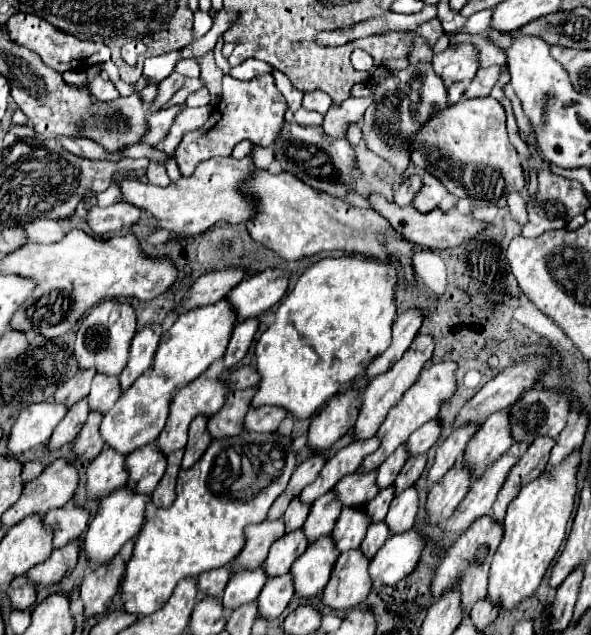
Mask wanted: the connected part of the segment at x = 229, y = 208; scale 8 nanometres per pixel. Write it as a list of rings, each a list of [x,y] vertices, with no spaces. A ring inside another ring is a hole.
[[[228,156],[228,158],[210,158],[206,162],[200,162],[192,176],[188,178],[182,176],[176,182],[170,182],[170,186],[166,188],[144,184],[136,178],[124,178],[116,184],[120,188],[120,196],[124,202],[152,214],[152,218],[156,220],[156,228],[166,230],[170,238],[178,240],[184,236],[206,232],[218,222],[226,222],[226,224],[246,222],[252,216],[254,208],[240,192],[240,184],[252,174],[252,170],[254,166],[248,156],[242,160]]]

